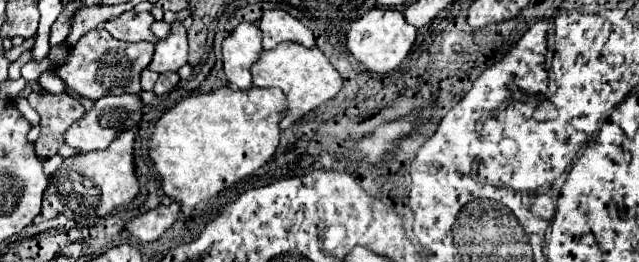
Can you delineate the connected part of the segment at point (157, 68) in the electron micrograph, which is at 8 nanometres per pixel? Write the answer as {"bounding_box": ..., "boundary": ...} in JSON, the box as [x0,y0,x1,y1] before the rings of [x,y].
{"bounding_box":[149,22,187,74],"boundary":[[[175,22],[171,36],[155,44],[155,54],[149,68],[153,72],[163,74],[179,72],[179,68],[185,64],[187,64],[187,32],[181,22]]]}

